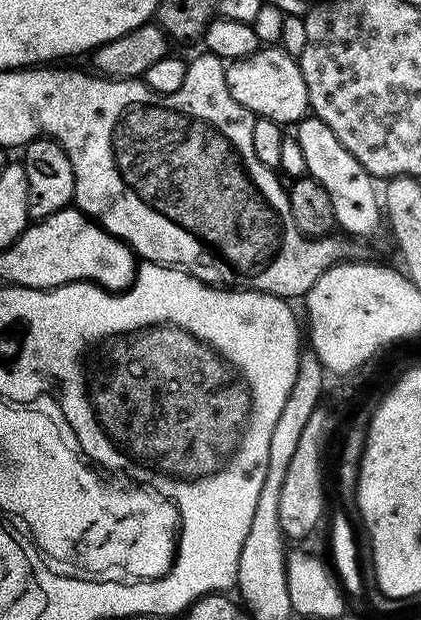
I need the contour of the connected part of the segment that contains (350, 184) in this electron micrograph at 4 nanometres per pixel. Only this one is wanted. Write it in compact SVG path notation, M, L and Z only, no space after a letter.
M313 114L304 116L294 125L293 135L305 158L306 175L321 182L321 186L325 186L325 194L329 194L336 225L340 229L343 227L348 237L373 235L379 228L379 220L381 224L381 196L376 181L365 170L365 166L361 166L361 162L357 162L357 158L353 158L345 146L341 146L337 134L333 134L333 130L329 130L329 126L325 126L325 122Z

